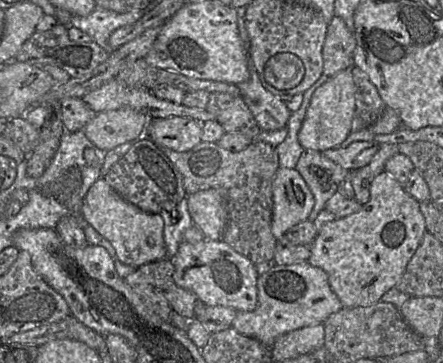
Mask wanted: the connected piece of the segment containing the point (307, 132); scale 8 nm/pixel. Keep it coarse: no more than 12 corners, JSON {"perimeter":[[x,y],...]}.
{"perimeter":[[352,68],[314,91],[297,135],[305,150],[340,147],[356,108]]}

